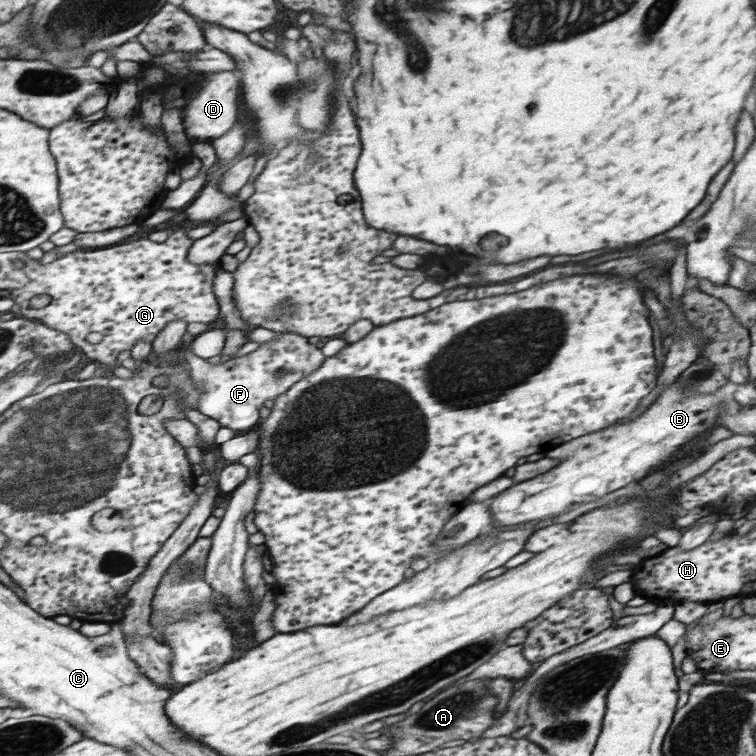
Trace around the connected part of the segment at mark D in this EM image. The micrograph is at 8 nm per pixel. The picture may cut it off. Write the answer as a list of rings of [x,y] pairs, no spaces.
[[[217,71],[209,73],[207,82],[199,91],[195,91],[195,96],[182,117],[185,134],[194,144],[203,142],[215,142],[223,135],[227,134],[235,125],[239,116],[239,86],[240,77],[235,71]]]

